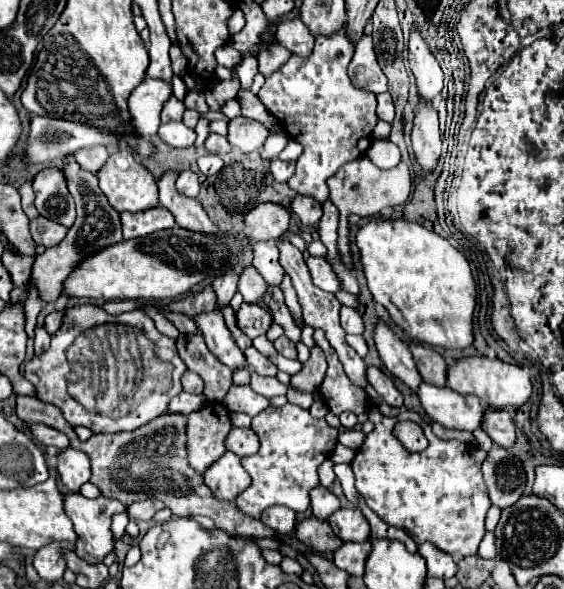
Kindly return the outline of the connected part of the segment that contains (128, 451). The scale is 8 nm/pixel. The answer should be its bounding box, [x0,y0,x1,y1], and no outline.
[16,395,280,541]

